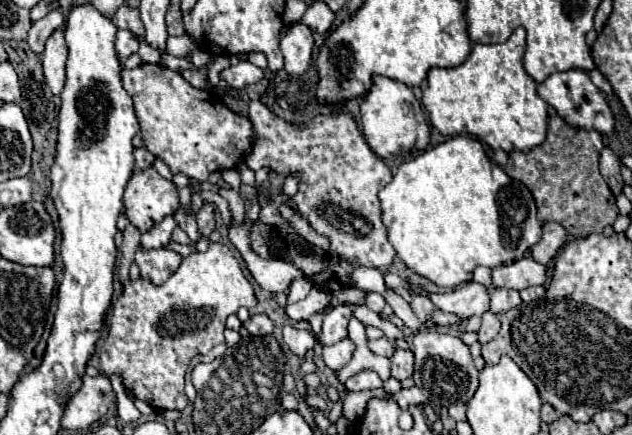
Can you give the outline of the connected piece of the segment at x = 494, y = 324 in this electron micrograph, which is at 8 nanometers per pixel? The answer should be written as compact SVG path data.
M483 313L483 323L481 323L481 329L479 329L479 343L481 345L485 345L485 343L489 343L497 333L499 333L499 327L501 327L501 323L499 323L499 317L497 315L493 315L493 313Z

